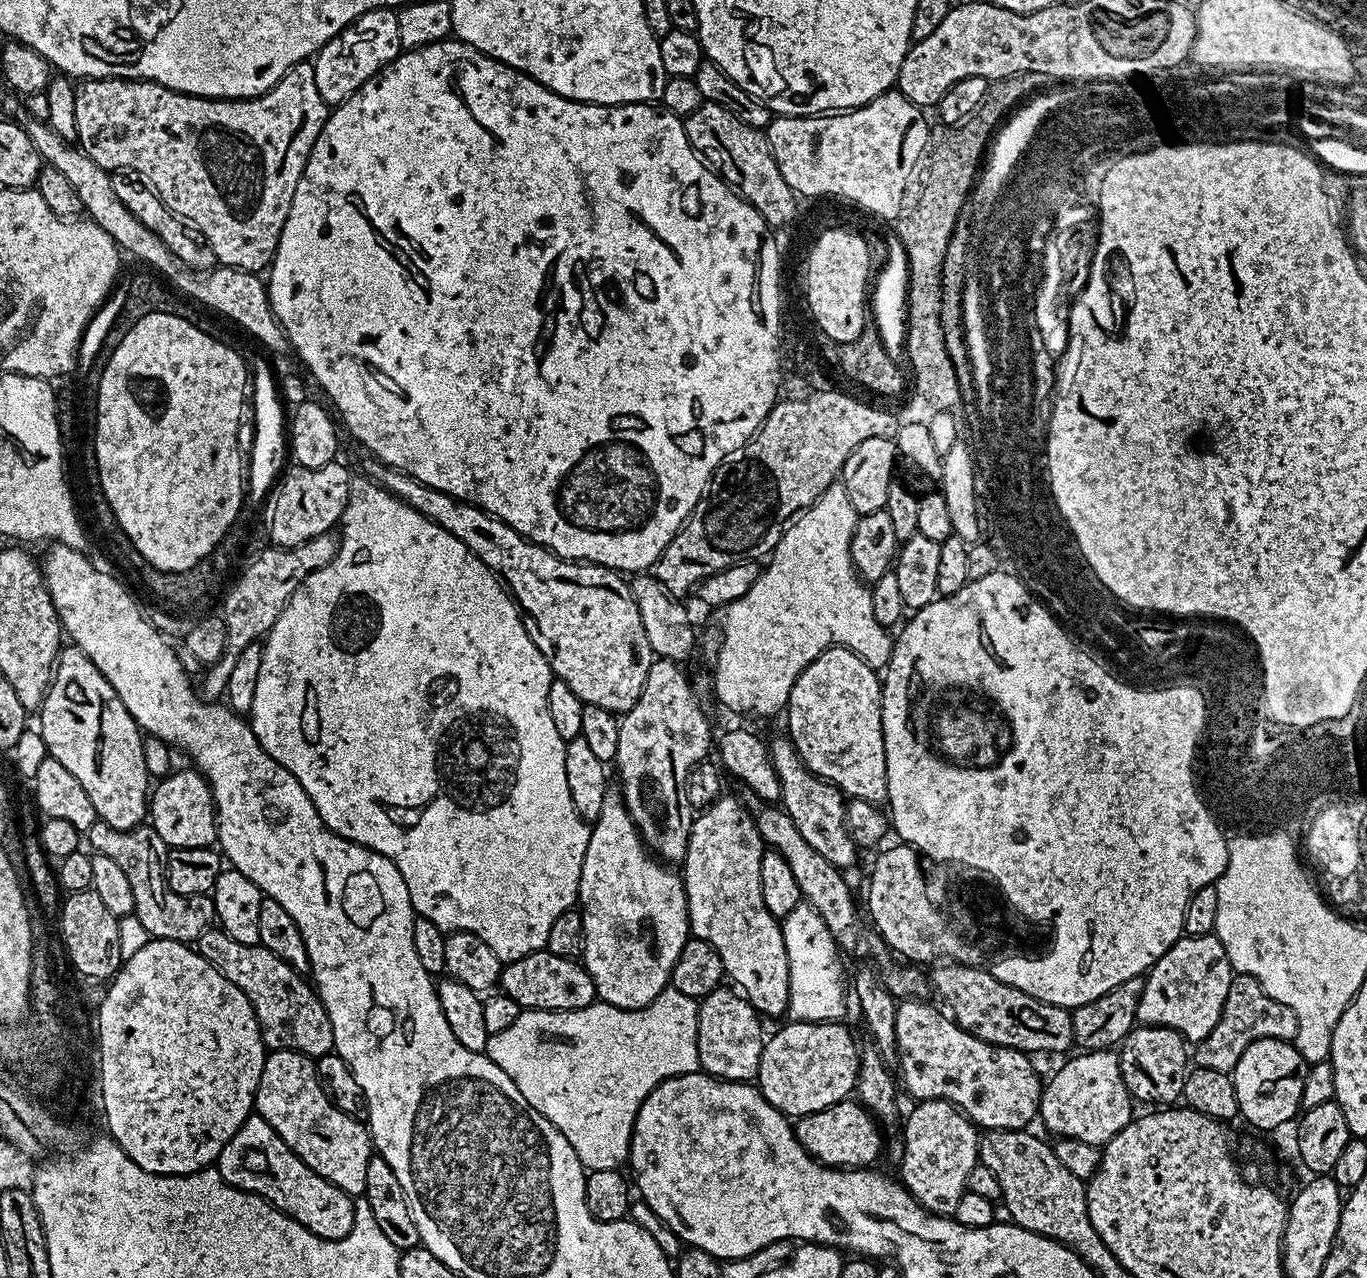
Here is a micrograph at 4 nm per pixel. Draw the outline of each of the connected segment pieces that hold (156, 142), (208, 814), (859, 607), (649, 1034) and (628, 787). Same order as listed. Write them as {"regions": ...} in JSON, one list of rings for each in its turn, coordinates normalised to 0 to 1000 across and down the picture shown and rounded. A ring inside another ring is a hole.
{"regions":[[[[220,49],[212,55],[209,55],[209,58],[206,58],[206,61],[197,72],[177,78],[138,75],[135,72],[128,72],[126,69],[114,66],[111,63],[62,63],[56,69],[54,95],[57,115],[68,127],[75,130],[80,136],[99,136],[106,142],[108,146],[114,149],[116,155],[119,155],[119,158],[127,167],[146,182],[149,190],[152,192],[152,195],[156,197],[163,209],[176,210],[178,213],[190,214],[199,206],[199,200],[202,197],[206,177],[209,177],[209,171],[212,167],[212,158],[215,158],[215,149],[218,149],[218,139],[221,139],[221,133],[224,130],[227,117],[236,99],[240,95],[241,87],[241,82],[238,81],[236,74],[233,74],[233,67],[230,65],[230,49]]],[[[143,602],[128,603],[118,610],[110,623],[110,645],[121,663],[142,664],[154,663],[159,656],[157,629],[151,611]]],[[[617,378],[608,379],[593,396],[589,397],[584,404],[582,405],[574,412],[572,421],[563,433],[563,437],[561,439],[561,441],[563,440],[562,444],[560,441],[560,444],[557,447],[556,451],[552,455],[552,459],[549,459],[549,462],[546,462],[546,465],[543,465],[543,468],[540,468],[540,471],[534,471],[532,476],[529,477],[527,482],[530,483],[527,485],[527,511],[524,513],[524,545],[534,556],[548,557],[550,560],[568,560],[570,557],[571,559],[576,553],[578,540],[581,537],[582,531],[587,527],[589,521],[593,518],[595,518],[595,515],[598,515],[605,507],[609,505],[621,507],[625,513],[629,513],[631,518],[634,518],[638,523],[642,524],[649,523],[650,516],[653,513],[654,501],[652,497],[650,498],[650,492],[644,488],[642,484],[639,484],[639,474],[636,472],[638,464],[636,458],[626,450],[626,444],[623,441],[622,424],[623,423],[627,406],[625,396],[622,396],[622,390],[619,390]]],[[[489,772],[484,775],[481,781],[478,781],[478,784],[475,784],[472,789],[450,790],[447,787],[443,788],[441,790],[443,791],[442,795],[445,798],[442,798],[440,793],[434,791],[432,793],[432,794],[434,793],[433,799],[431,801],[383,801],[384,800],[379,800],[376,803],[367,806],[367,809],[358,811],[356,825],[365,836],[370,837],[370,840],[376,847],[376,850],[379,850],[379,853],[385,859],[385,862],[388,866],[392,869],[393,873],[400,875],[413,888],[414,894],[417,894],[420,903],[423,903],[424,912],[428,915],[430,917],[437,917],[437,915],[446,915],[447,914],[453,915],[454,913],[454,910],[456,908],[457,910],[460,907],[462,897],[462,882],[471,860],[485,845],[489,845],[503,839],[508,839],[512,836],[512,822],[511,822],[511,815],[509,815],[509,806],[508,804],[505,803],[505,792],[503,795],[503,788],[505,788],[503,779],[502,778],[496,778],[496,775],[493,775]]],[[[478,516],[467,549],[464,549],[462,555],[456,558],[454,563],[452,590],[449,595],[449,601],[454,603],[452,619],[456,624],[461,640],[468,650],[469,657],[486,674],[492,674],[489,673],[497,674],[500,672],[508,641],[508,633],[502,621],[503,607],[506,602],[514,595],[512,594],[517,590],[518,585],[520,582],[522,585],[522,582],[522,573],[521,576],[518,560],[515,558],[515,554],[512,552],[503,527],[497,523],[500,522],[494,516]]]]}

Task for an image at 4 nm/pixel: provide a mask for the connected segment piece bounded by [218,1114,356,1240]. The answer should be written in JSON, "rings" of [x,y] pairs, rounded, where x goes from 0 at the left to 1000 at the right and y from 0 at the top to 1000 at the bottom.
{"rings":[[[189,872],[182,872],[178,879],[165,894],[159,908],[161,921],[169,930],[184,933],[200,942],[205,948],[234,967],[236,970],[249,970],[256,966],[260,952],[260,942],[258,937],[254,936],[249,930],[244,928],[230,915],[225,914],[211,899],[209,894]]]}

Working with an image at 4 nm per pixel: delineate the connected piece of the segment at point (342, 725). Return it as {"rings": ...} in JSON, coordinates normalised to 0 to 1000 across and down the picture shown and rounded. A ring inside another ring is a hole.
{"rings":[[[258,375],[255,378],[255,395],[250,408],[252,417],[248,417],[249,429],[246,432],[246,436],[238,443],[236,443],[236,446],[226,449],[217,459],[217,464],[209,470],[203,487],[198,492],[192,502],[192,524],[189,524],[189,537],[186,537],[186,549],[183,558],[184,573],[189,577],[192,587],[195,587],[195,590],[198,590],[198,593],[200,593],[200,596],[203,596],[212,606],[215,606],[215,609],[221,615],[221,618],[224,618],[227,628],[230,628],[236,643],[241,650],[254,657],[258,657],[259,660],[263,660],[272,667],[285,671],[288,674],[288,678],[291,678],[291,681],[300,696],[301,712],[305,718],[317,721],[317,725],[320,725],[326,731],[343,729],[353,734],[353,737],[356,737],[356,740],[358,740],[358,743],[361,743],[361,746],[367,753],[380,751],[389,745],[397,745],[400,740],[402,726],[407,721],[408,717],[422,707],[424,700],[424,688],[426,687],[426,674],[429,671],[429,662],[432,659],[431,646],[420,634],[420,628],[417,628],[417,615],[414,615],[414,590],[413,589],[414,581],[410,577],[405,565],[402,563],[401,544],[405,531],[404,523],[399,518],[396,509],[394,509],[394,505],[391,505],[388,496],[385,496],[383,481],[378,476],[377,470],[370,462],[369,458],[366,456],[363,448],[359,448],[338,423],[332,421],[332,418],[323,415],[323,412],[320,412],[317,407],[306,402],[306,399],[303,399],[299,394],[296,394],[290,388],[287,388],[274,376],[266,375]]]}

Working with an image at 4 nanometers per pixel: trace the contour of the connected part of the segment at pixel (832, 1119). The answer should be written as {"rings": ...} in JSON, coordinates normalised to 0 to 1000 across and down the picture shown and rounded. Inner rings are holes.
{"rings":[[[623,859],[613,862],[598,871],[590,871],[582,877],[581,882],[586,897],[607,914],[634,914],[640,912],[644,903],[644,883],[638,871]]]}

